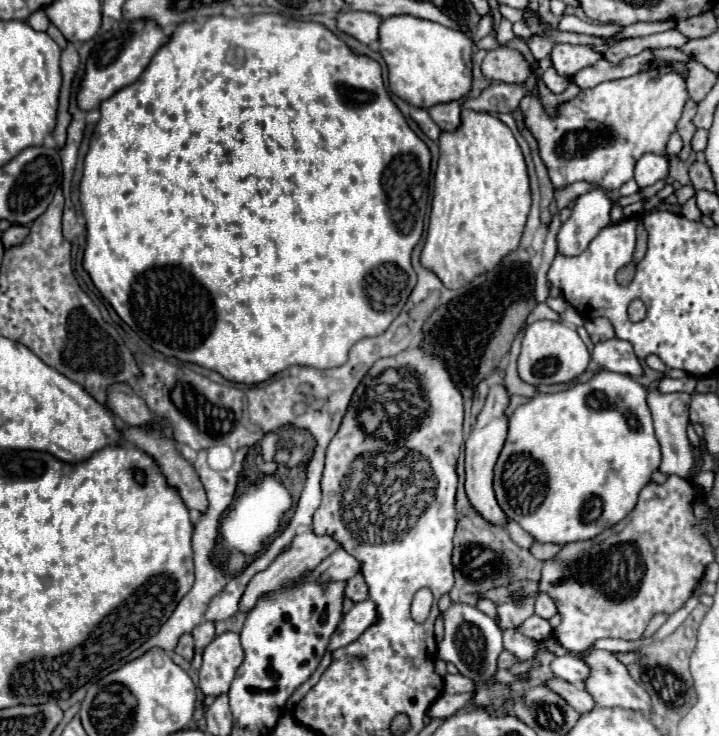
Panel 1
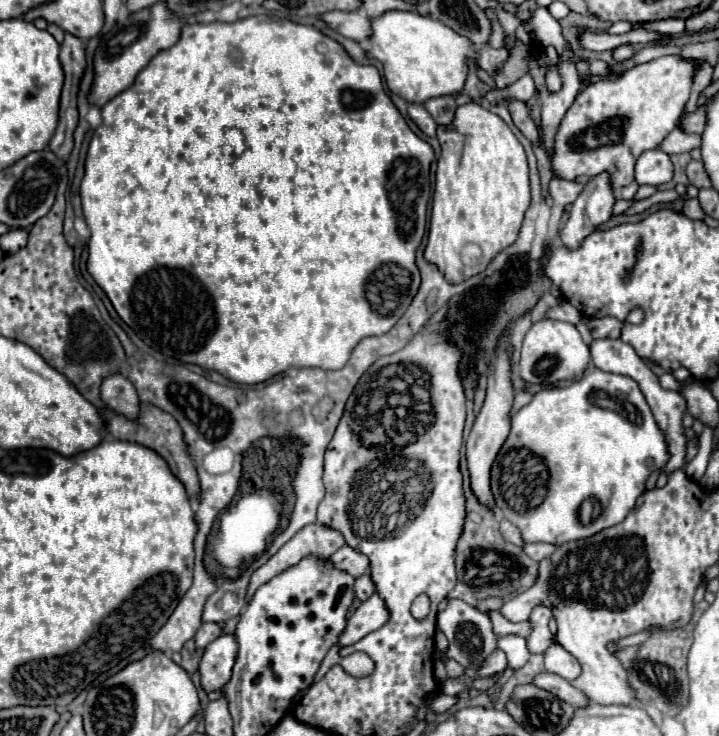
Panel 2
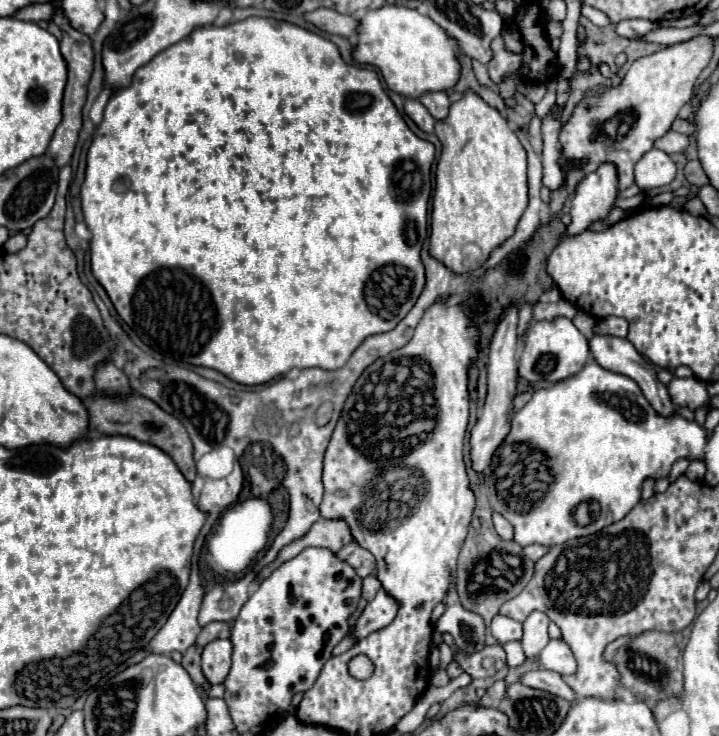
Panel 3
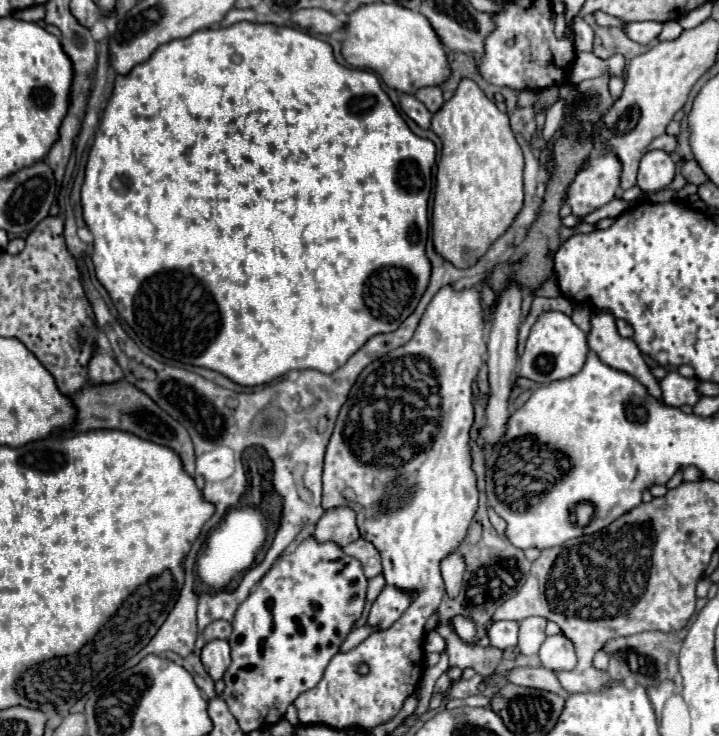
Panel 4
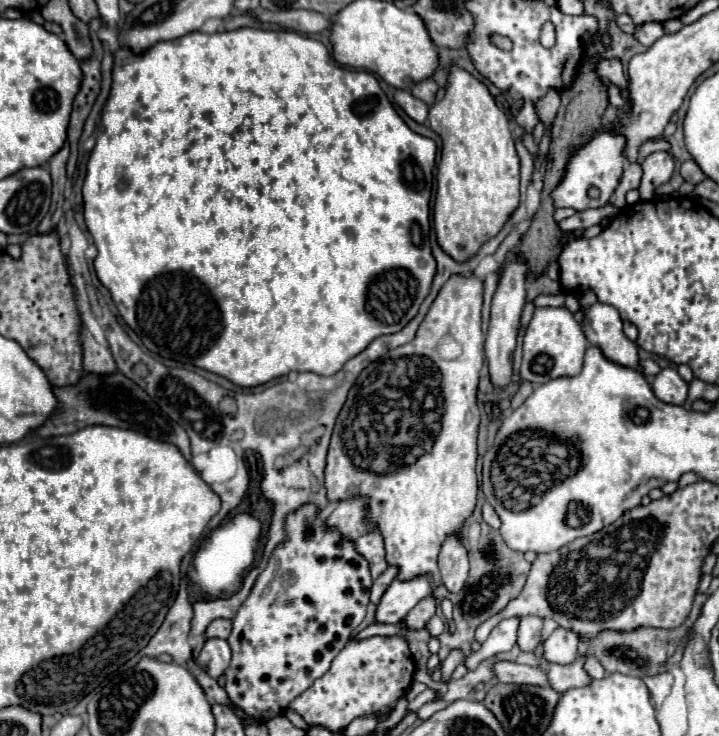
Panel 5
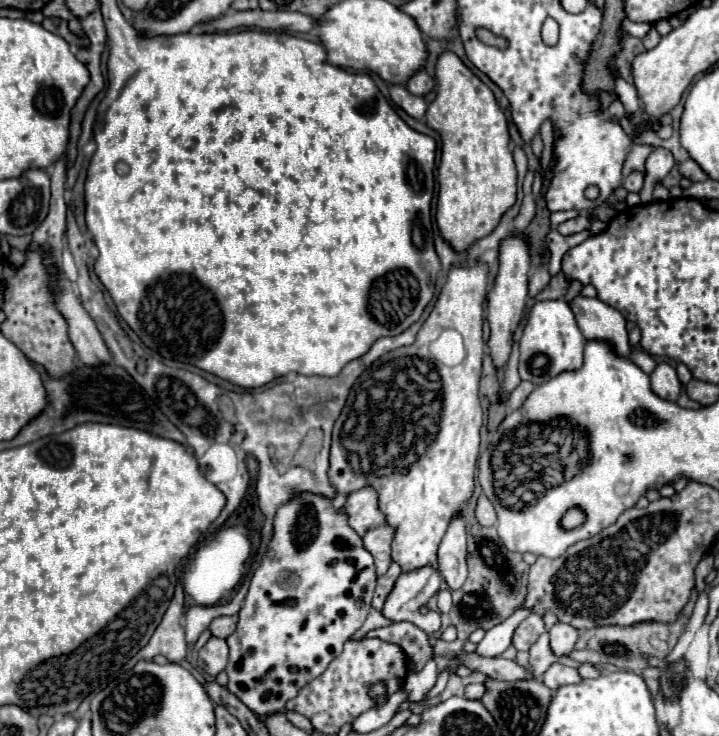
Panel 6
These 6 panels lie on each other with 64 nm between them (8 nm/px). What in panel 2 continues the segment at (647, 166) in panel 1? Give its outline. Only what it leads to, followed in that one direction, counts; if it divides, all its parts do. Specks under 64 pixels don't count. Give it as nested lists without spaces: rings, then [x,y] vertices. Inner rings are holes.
[[[648,150],[636,162],[636,182],[660,186],[672,180],[672,162],[662,150]]]

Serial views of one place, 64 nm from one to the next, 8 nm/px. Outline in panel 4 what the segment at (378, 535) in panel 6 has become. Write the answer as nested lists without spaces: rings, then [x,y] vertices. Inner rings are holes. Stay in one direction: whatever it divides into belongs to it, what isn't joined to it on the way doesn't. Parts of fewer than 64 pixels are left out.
[[[362,538],[354,540],[352,544],[348,544],[344,548],[344,554],[356,558],[362,564],[362,570],[364,570],[366,578],[374,578],[374,576],[378,576],[382,572],[382,568],[380,568],[380,554],[376,552],[376,548],[372,544],[368,544]]]

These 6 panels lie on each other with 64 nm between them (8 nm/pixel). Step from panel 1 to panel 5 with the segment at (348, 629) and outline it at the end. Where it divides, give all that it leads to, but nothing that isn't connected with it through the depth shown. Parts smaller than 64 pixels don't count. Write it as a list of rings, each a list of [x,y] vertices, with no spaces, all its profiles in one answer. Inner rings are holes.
[[[420,576],[420,580],[408,582],[394,580],[380,598],[380,604],[376,608],[376,622],[378,624],[402,622],[404,616],[428,594],[432,594],[432,582],[428,576]]]

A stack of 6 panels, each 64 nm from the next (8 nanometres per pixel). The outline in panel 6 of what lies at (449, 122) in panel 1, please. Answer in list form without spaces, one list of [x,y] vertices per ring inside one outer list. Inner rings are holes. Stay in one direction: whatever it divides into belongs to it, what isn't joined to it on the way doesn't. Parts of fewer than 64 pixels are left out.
[[[418,72],[416,76],[412,76],[410,80],[408,80],[408,90],[414,94],[414,96],[426,96],[426,94],[430,94],[432,90],[434,90],[434,86],[436,86],[436,82],[426,74],[426,72]]]

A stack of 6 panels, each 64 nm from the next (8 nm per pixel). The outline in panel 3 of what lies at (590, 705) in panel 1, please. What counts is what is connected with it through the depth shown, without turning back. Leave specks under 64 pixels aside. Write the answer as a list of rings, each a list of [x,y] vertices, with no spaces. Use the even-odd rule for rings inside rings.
[[[532,670],[526,672],[520,678],[522,684],[530,686],[530,688],[538,688],[538,690],[546,690],[558,698],[564,698],[568,702],[576,702],[576,694],[572,692],[572,688],[568,688],[568,684],[562,680],[560,674],[556,672],[548,672],[548,670]]]

